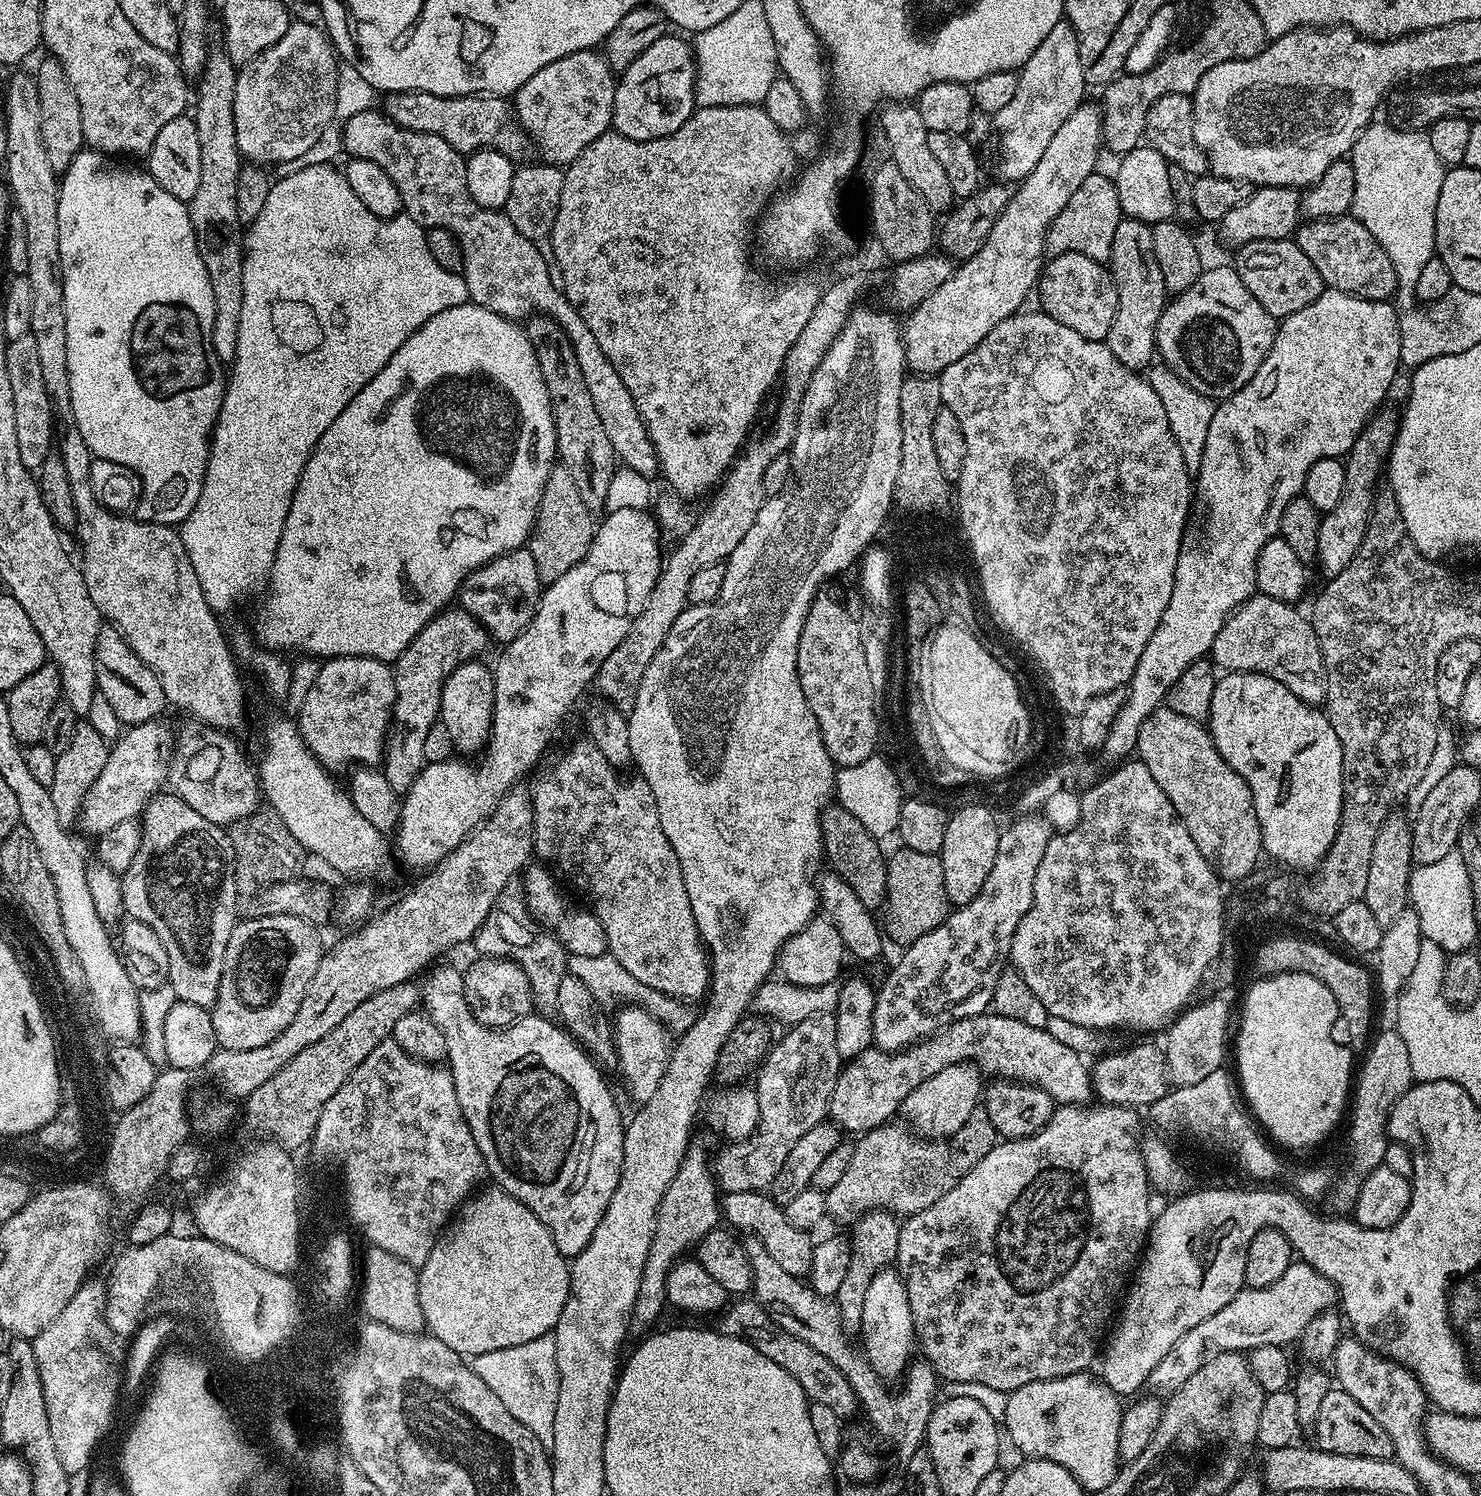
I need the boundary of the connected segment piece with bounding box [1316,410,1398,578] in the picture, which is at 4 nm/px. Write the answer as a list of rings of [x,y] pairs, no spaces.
[[[1377,411],[1373,415],[1368,425],[1360,431],[1354,446],[1346,453],[1344,460],[1346,486],[1342,490],[1342,498],[1338,498],[1338,506],[1334,506],[1332,512],[1321,515],[1316,539],[1316,555],[1318,564],[1324,567],[1325,577],[1331,578],[1346,570],[1346,566],[1350,566],[1350,558],[1358,554],[1358,546],[1362,546],[1368,519],[1372,516],[1372,502],[1378,495],[1376,483],[1382,480],[1388,455],[1392,453],[1392,446],[1396,443],[1397,413],[1384,411]]]

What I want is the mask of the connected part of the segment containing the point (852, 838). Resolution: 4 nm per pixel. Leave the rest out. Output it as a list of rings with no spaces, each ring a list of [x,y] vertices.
[[[829,806],[820,814],[820,838],[823,855],[832,862],[831,869],[836,871],[842,879],[858,894],[862,906],[876,910],[886,900],[886,874],[888,862],[886,852],[880,849],[881,841],[854,818],[846,809],[839,806]]]

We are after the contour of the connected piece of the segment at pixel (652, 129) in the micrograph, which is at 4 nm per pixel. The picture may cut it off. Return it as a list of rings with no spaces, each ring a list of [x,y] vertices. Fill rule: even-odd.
[[[666,34],[658,38],[630,66],[625,72],[619,73],[616,81],[616,93],[614,94],[614,114],[612,115],[612,128],[620,132],[626,138],[635,140],[653,140],[674,134],[686,118],[690,118],[694,109],[697,107],[695,100],[695,80],[696,80],[696,58],[693,55],[693,45],[683,40],[685,37],[672,36]]]

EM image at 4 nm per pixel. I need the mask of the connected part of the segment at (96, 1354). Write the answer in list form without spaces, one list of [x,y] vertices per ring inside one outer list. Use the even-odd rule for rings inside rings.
[[[95,1278],[89,1279],[66,1302],[66,1310],[42,1330],[32,1340],[34,1358],[38,1362],[38,1370],[42,1378],[42,1390],[46,1398],[46,1414],[50,1418],[50,1434],[54,1434],[54,1446],[58,1450],[58,1458],[62,1466],[70,1474],[80,1472],[92,1460],[92,1451],[96,1443],[108,1432],[113,1413],[116,1411],[118,1397],[121,1395],[121,1380],[124,1377],[126,1344],[116,1335],[104,1317],[104,1297],[106,1288]]]

